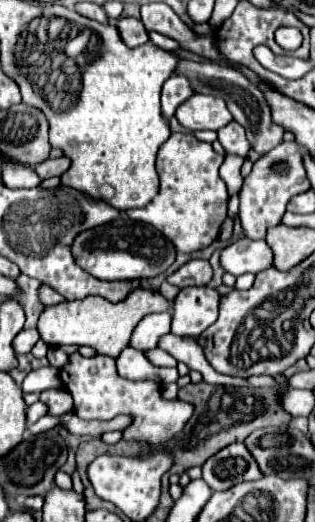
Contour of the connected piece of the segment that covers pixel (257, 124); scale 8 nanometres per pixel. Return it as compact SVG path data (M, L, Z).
M180 61L178 69L174 73L188 75L196 93L224 97L234 119L246 129L246 137L258 155L266 155L270 149L274 149L276 145L282 143L282 135L286 133L286 129L282 129L282 125L272 121L272 111L270 111L270 105L266 103L264 93L256 85L250 85L250 81L246 81L246 77L242 77L242 73L238 73L236 69L226 69L226 67L220 67L214 63Z

